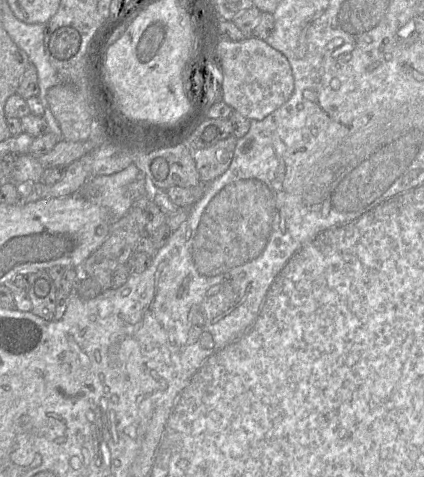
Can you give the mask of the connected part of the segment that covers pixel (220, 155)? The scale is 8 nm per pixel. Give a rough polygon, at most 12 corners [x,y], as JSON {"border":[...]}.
{"border":[[234,135],[204,149],[190,149],[202,184],[230,166]]}

